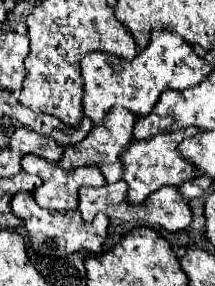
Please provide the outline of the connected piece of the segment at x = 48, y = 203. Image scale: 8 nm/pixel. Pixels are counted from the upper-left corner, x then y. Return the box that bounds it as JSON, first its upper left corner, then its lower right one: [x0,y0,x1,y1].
[21,154,83,212]

